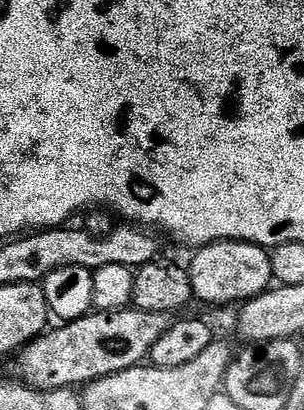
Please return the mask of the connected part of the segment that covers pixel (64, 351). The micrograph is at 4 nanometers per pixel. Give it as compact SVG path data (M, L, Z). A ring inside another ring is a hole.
M134 307L118 309L112 313L100 313L92 311L86 317L60 324L59 329L52 328L44 332L43 336L32 341L26 346L23 357L23 369L27 372L26 380L33 389L75 389L86 387L93 381L100 381L114 373L120 373L126 369L134 369L146 362L151 356L153 343L169 331L173 324L172 314L150 313Z

